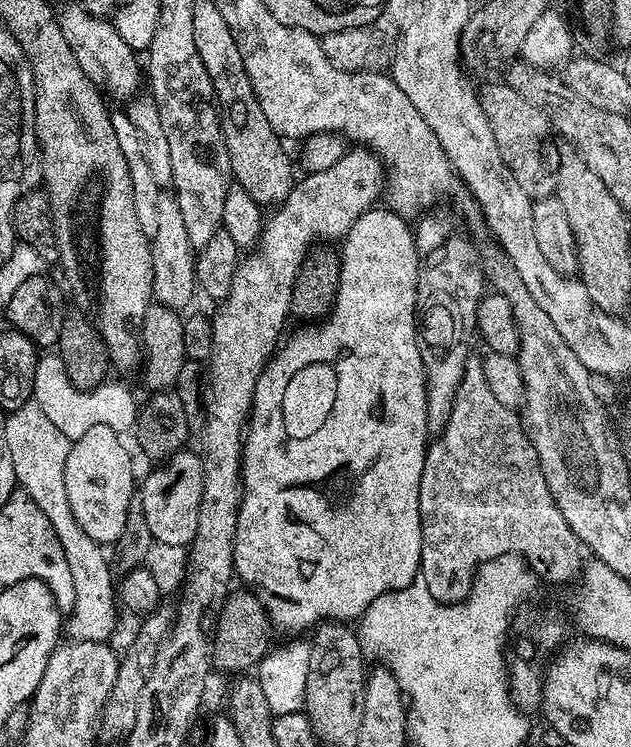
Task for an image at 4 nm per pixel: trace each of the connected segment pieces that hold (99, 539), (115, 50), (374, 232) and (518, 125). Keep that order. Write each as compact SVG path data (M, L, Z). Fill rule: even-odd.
M93 426L82 434L82 438L72 441L72 449L66 458L66 498L70 498L70 510L78 526L82 526L82 530L101 546L115 545L116 540L122 538L126 510L130 510L130 502L138 488L138 480L132 477L132 456L120 440L123 440L121 433L110 430L110 426Z
M72 2L69 8L59 9L58 19L62 34L66 34L66 42L70 42L70 50L74 50L74 58L78 58L78 66L82 66L86 78L90 78L90 82L94 82L105 97L113 96L116 100L127 102L141 91L141 61L139 64L137 53L122 42L111 19L94 16L76 2Z
M373 206L361 215L342 240L344 253L339 253L340 285L332 310L323 322L304 326L301 332L285 339L260 373L252 415L248 418L242 453L242 495L236 523L236 541L232 567L241 585L255 591L268 612L273 629L304 632L321 622L356 622L378 598L387 592L409 588L418 578L422 554L422 522L418 510L418 490L422 466L428 453L430 433L426 418L426 374L420 353L418 335L418 250L413 225L387 206Z
M507 82L492 84L479 93L480 105L490 122L490 130L494 130L494 142L498 146L498 154L502 154L502 162L514 174L514 182L526 190L532 200L541 200L553 195L556 191L556 177L553 165L548 165L544 157L544 139L550 136L548 120L538 110L538 106L530 106L518 90L514 90Z

